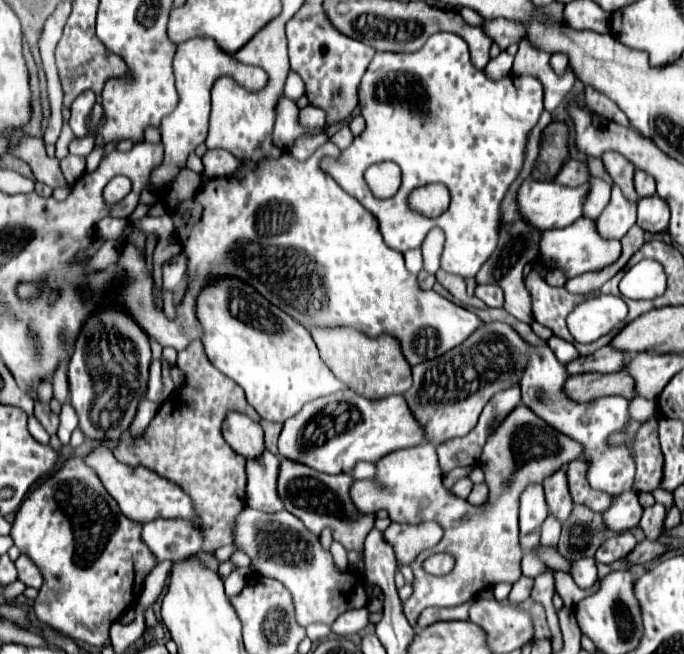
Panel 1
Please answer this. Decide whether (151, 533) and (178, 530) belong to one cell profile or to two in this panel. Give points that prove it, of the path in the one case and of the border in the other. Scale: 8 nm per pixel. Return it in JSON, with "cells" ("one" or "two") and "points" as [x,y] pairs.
{"cells":"one","points":[[166,537]]}

